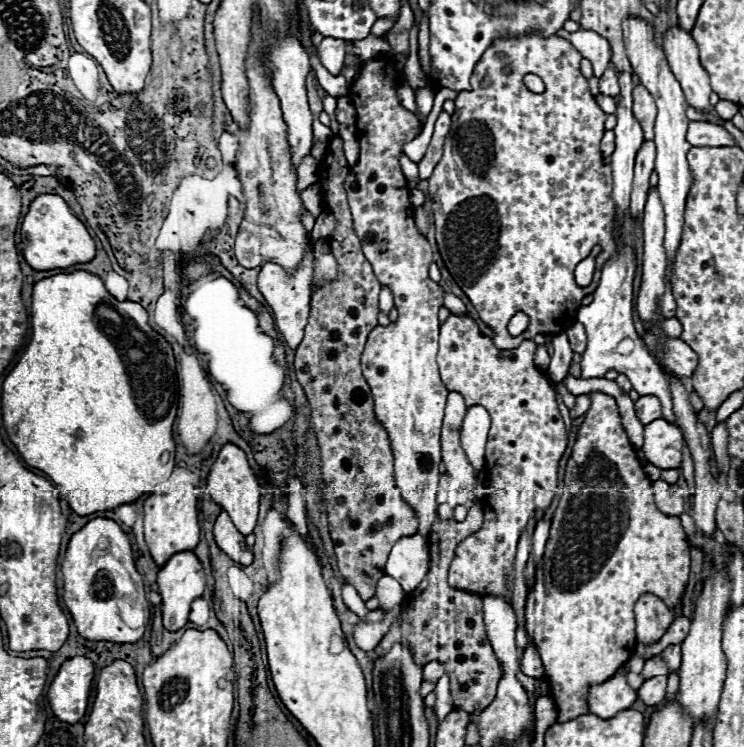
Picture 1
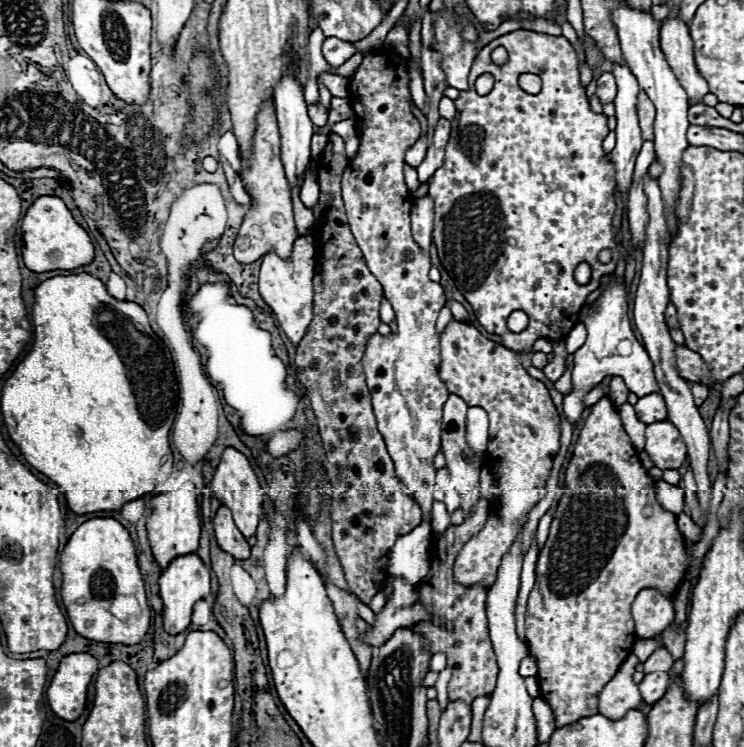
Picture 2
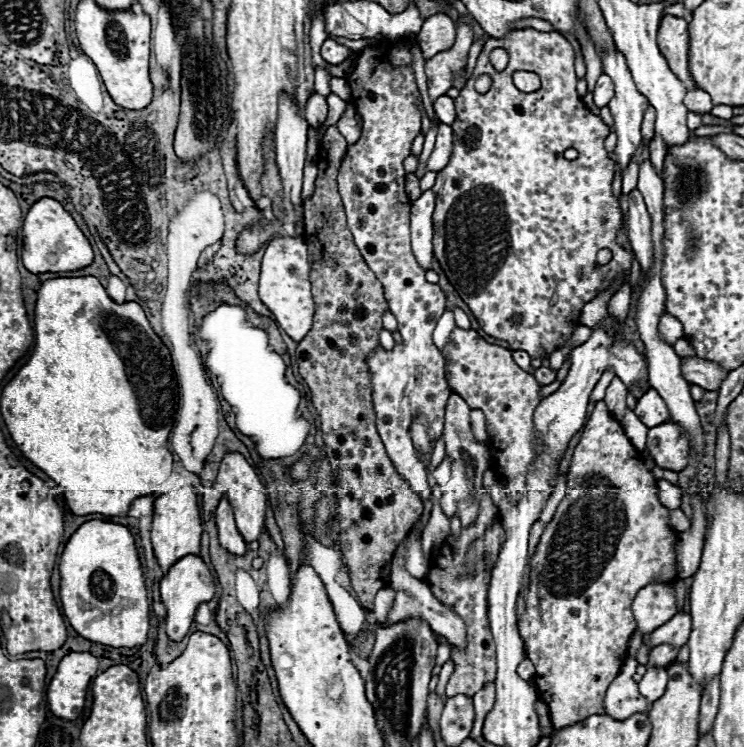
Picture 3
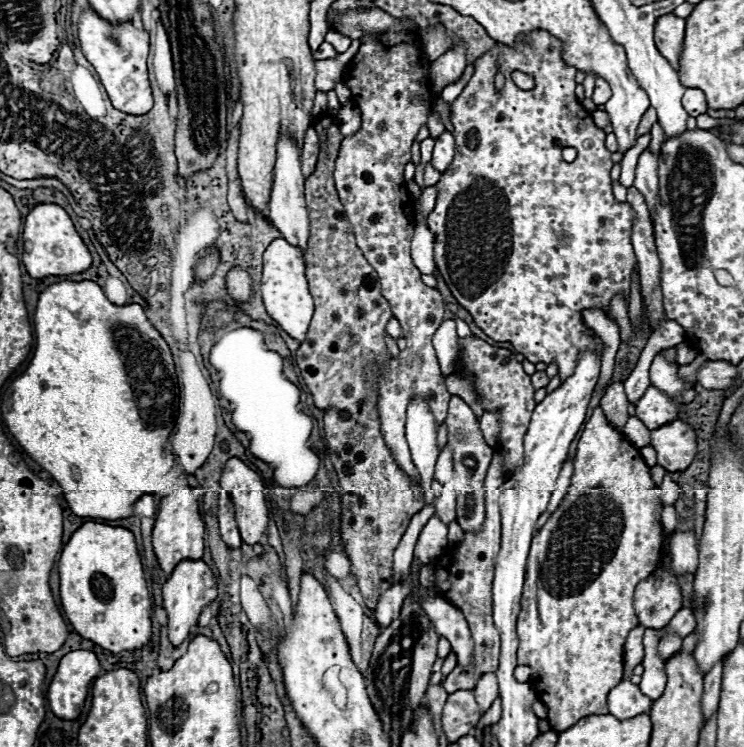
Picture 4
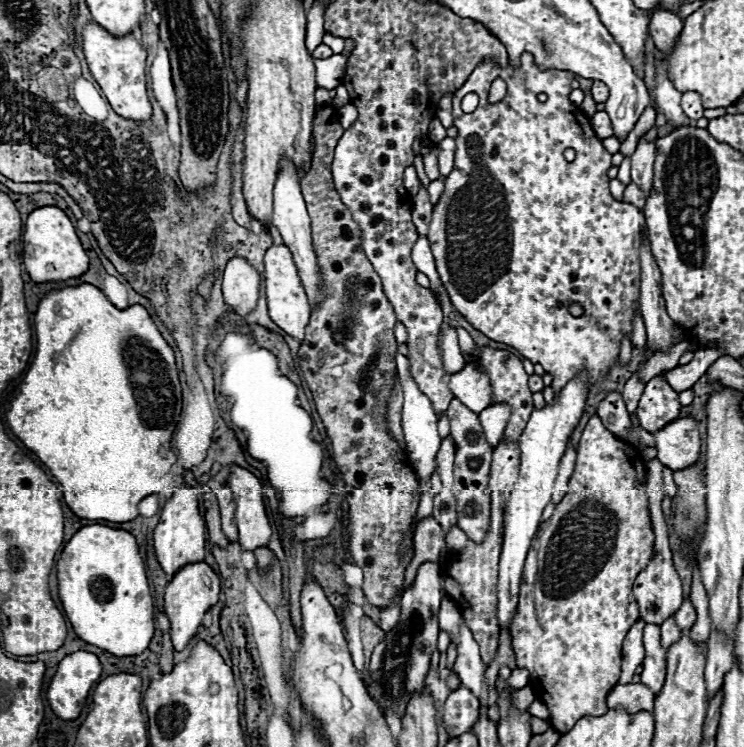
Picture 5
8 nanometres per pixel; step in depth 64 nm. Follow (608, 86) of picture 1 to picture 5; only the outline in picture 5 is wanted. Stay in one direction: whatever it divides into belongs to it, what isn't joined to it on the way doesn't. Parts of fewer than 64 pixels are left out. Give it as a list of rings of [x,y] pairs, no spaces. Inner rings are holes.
[[[594,80],[590,92],[592,92],[592,98],[596,102],[606,102],[606,98],[608,98],[608,86],[604,82],[600,82],[600,80]]]

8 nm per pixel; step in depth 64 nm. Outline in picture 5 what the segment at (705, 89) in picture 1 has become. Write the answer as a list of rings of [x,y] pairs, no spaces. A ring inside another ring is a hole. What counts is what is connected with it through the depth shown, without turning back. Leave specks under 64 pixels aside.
[[[656,10],[656,12],[652,14],[650,26],[648,26],[650,36],[652,36],[656,48],[662,50],[662,52],[670,50],[670,48],[674,46],[676,38],[678,38],[680,30],[682,30],[682,24],[684,24],[684,22],[680,20],[680,16],[672,14],[672,12],[668,12],[668,10]]]

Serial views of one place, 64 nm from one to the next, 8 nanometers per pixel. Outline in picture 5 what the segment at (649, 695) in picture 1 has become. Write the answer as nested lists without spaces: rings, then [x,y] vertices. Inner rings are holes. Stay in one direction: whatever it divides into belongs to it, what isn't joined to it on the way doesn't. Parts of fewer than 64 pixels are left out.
[[[646,624],[644,628],[644,648],[646,648],[646,658],[642,662],[644,672],[642,684],[650,686],[654,694],[662,690],[664,676],[666,676],[666,650],[660,640],[660,626],[656,624]]]

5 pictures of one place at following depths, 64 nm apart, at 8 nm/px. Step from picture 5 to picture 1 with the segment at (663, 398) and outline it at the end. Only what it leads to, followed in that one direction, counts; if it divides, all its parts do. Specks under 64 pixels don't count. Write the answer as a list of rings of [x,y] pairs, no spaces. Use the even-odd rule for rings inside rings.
[[[642,396],[636,400],[636,414],[642,424],[650,424],[662,418],[662,406],[656,396]]]

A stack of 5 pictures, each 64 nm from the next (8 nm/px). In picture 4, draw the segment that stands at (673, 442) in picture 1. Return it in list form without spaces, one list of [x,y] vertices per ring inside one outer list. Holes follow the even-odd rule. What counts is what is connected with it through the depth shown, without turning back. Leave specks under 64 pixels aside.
[[[674,420],[652,432],[652,442],[658,454],[658,464],[668,472],[686,470],[696,456],[696,432],[692,424]]]

